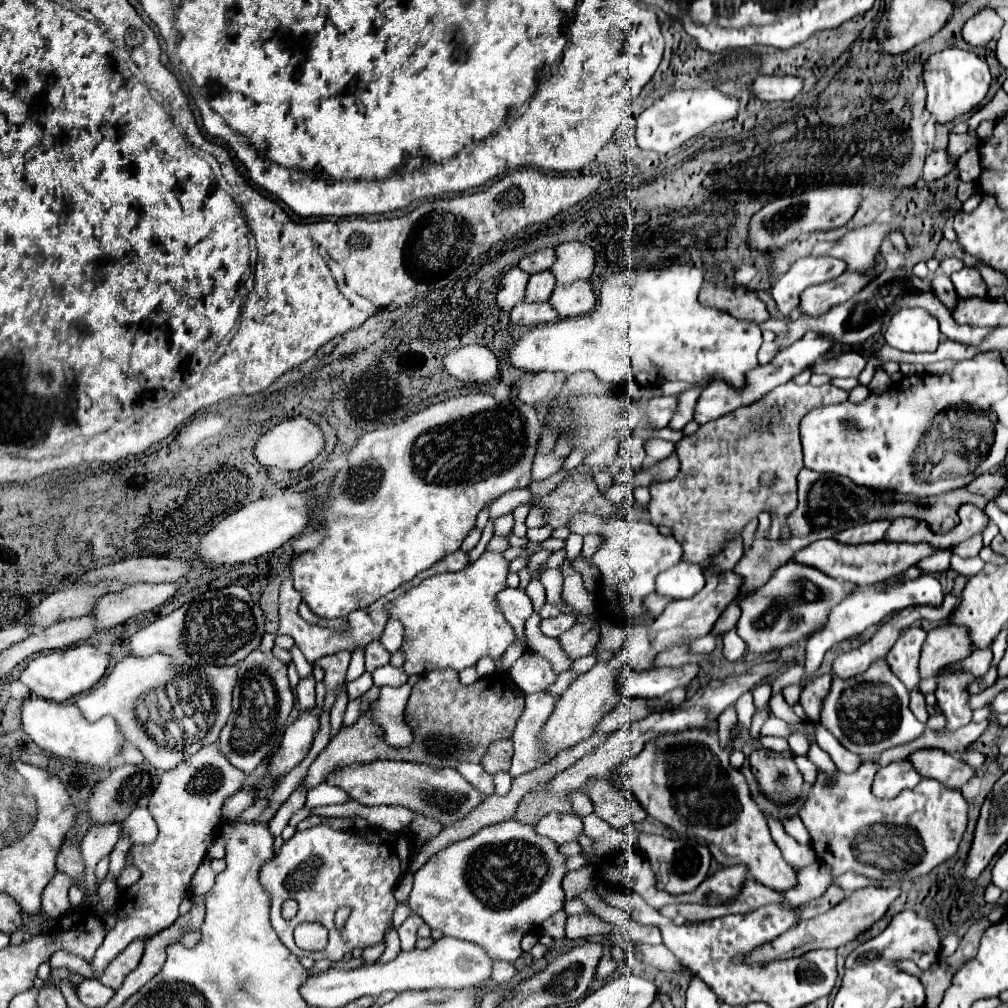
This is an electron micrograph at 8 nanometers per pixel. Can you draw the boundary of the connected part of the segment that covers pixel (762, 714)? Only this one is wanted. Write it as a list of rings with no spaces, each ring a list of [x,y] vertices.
[[[757,710],[753,717],[749,733],[755,740],[757,740],[757,734],[759,734],[764,723],[769,719],[772,712],[771,710]]]

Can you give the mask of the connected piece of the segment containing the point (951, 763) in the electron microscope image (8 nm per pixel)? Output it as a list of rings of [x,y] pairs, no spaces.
[[[941,748],[917,750],[909,756],[909,760],[925,778],[933,778],[943,786],[955,788],[955,790],[959,790],[963,784],[967,784],[975,776],[975,768],[955,760],[951,754],[947,754]]]

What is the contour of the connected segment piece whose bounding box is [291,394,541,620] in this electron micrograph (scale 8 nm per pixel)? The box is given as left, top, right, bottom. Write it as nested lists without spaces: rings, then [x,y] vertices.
[[[471,394],[471,396],[455,396],[455,398],[449,398],[449,400],[443,400],[439,404],[433,404],[429,408],[409,416],[407,420],[403,420],[395,426],[387,426],[383,430],[375,430],[375,432],[365,434],[349,454],[349,466],[339,470],[339,474],[335,476],[335,482],[333,482],[331,494],[329,494],[329,502],[325,506],[321,506],[319,514],[315,516],[315,528],[325,534],[323,542],[315,550],[299,554],[291,564],[295,590],[301,592],[301,598],[311,608],[311,612],[315,616],[327,618],[327,620],[347,618],[353,610],[367,608],[369,604],[373,604],[381,596],[389,594],[397,586],[413,580],[419,572],[431,568],[443,556],[459,550],[463,538],[475,526],[475,518],[477,518],[477,514],[483,506],[487,506],[491,500],[499,498],[501,494],[505,494],[513,488],[529,486],[529,482],[531,482],[531,462],[533,462],[533,456],[537,452],[537,444],[539,444],[539,428],[541,428],[541,420],[539,420],[537,410],[533,406],[525,404],[525,402],[521,402],[517,398],[499,402],[499,400],[495,400],[493,396],[487,396],[487,394],[479,394],[479,396]]]

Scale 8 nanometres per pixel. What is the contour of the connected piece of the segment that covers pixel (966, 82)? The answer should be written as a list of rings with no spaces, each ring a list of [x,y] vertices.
[[[949,48],[933,54],[927,60],[923,80],[927,86],[927,110],[937,118],[939,124],[949,124],[959,114],[965,114],[977,104],[981,104],[981,100],[989,90],[991,74],[989,74],[987,62],[979,58],[975,52]]]

